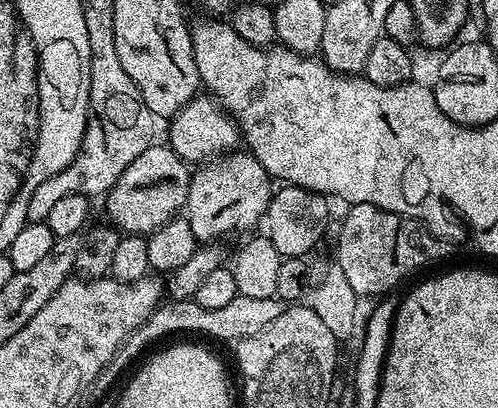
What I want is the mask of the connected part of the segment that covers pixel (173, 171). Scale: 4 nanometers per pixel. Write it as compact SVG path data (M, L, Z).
M159 141L152 142L150 147L145 149L145 153L141 153L141 157L137 157L125 169L125 173L121 173L121 177L113 185L113 189L107 192L105 202L107 202L107 215L112 224L120 232L129 235L148 236L151 232L162 227L169 219L176 218L184 210L187 202L187 194L189 193L189 181L191 180L191 171L188 164L183 162L180 155L176 153L170 145L159 144Z

